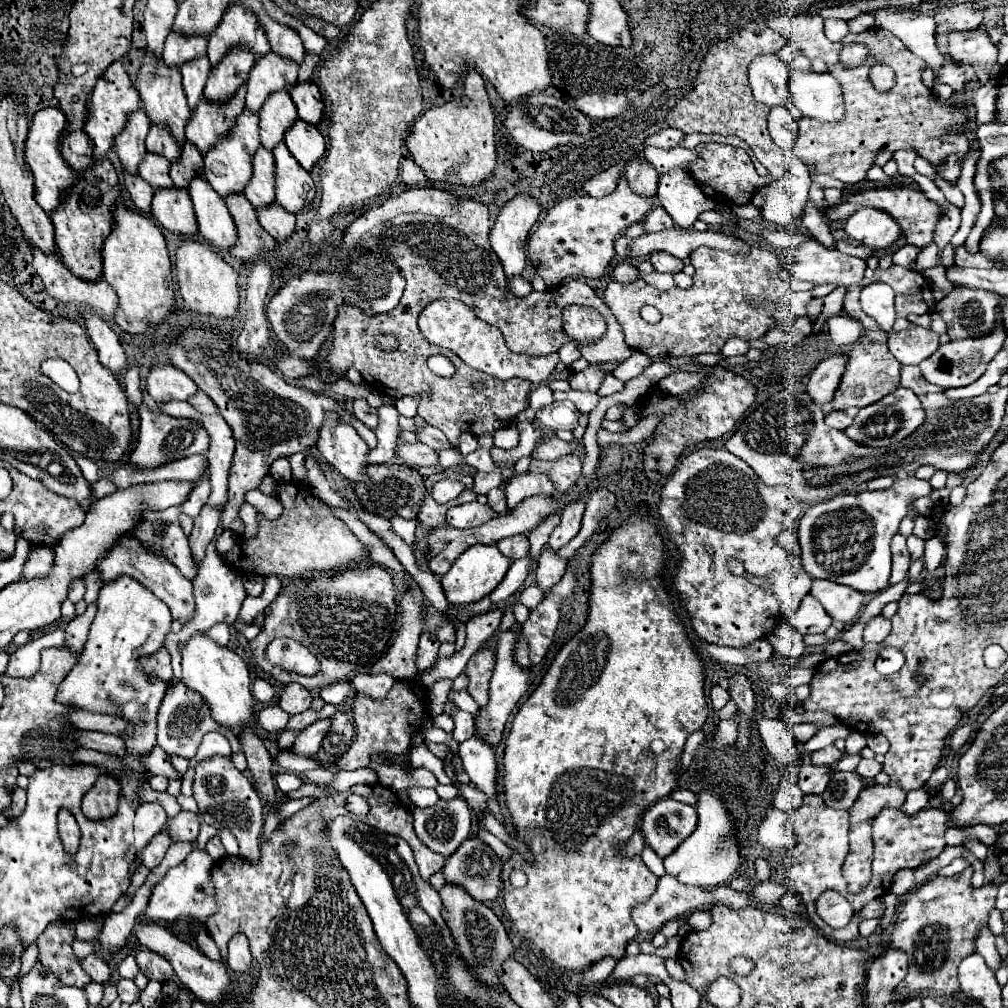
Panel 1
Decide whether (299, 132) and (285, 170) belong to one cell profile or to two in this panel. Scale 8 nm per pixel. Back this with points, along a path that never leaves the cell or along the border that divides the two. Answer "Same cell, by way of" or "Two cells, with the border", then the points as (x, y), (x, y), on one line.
Two cells, with the border (283, 142), (286, 144), (287, 150), (290, 150), (295, 162), (298, 162), (299, 166), (310, 172)

